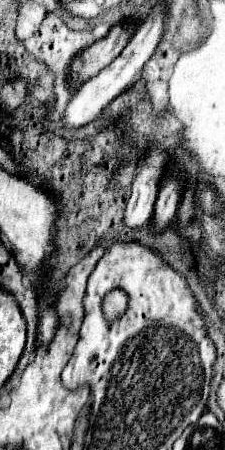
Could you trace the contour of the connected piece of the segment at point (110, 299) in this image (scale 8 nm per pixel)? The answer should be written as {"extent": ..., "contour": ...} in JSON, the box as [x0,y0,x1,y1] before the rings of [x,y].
{"extent":[102,288,128,322],"contour":[[[120,288],[110,290],[102,300],[102,312],[108,322],[120,320],[128,312],[128,294]]]}

